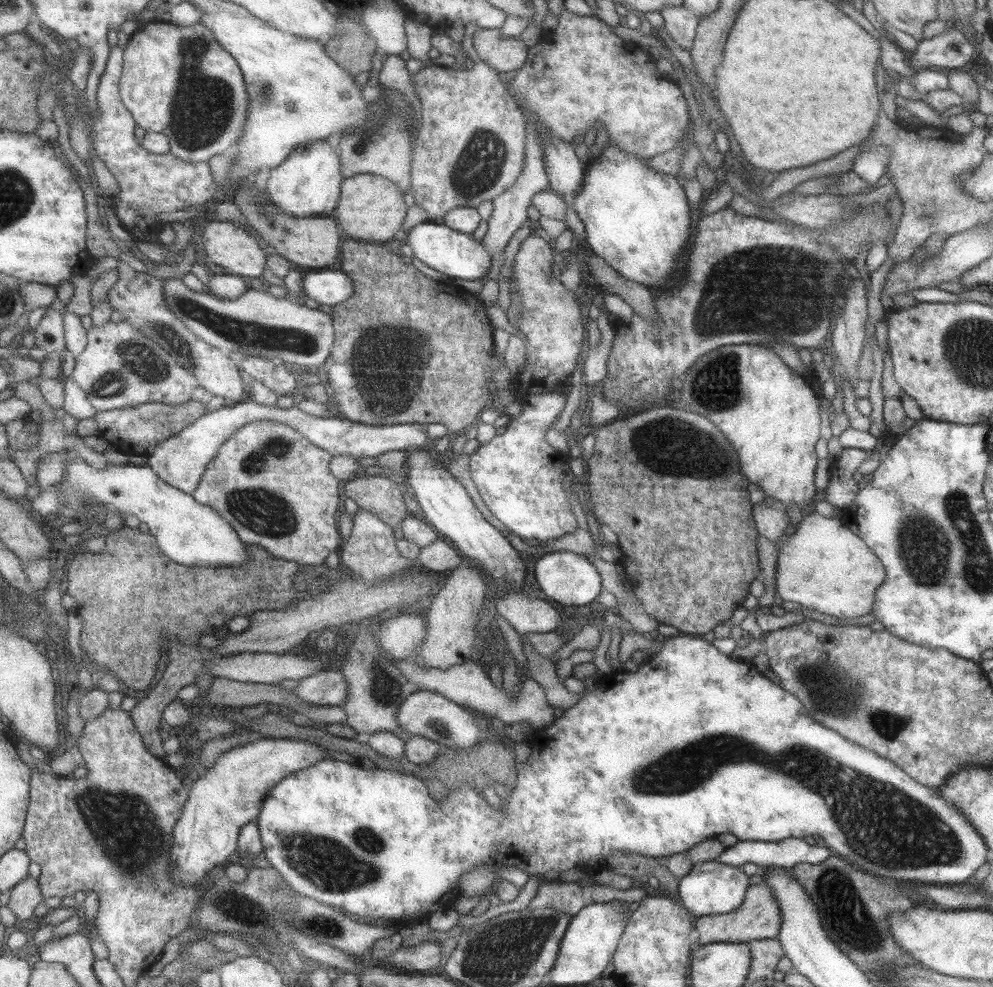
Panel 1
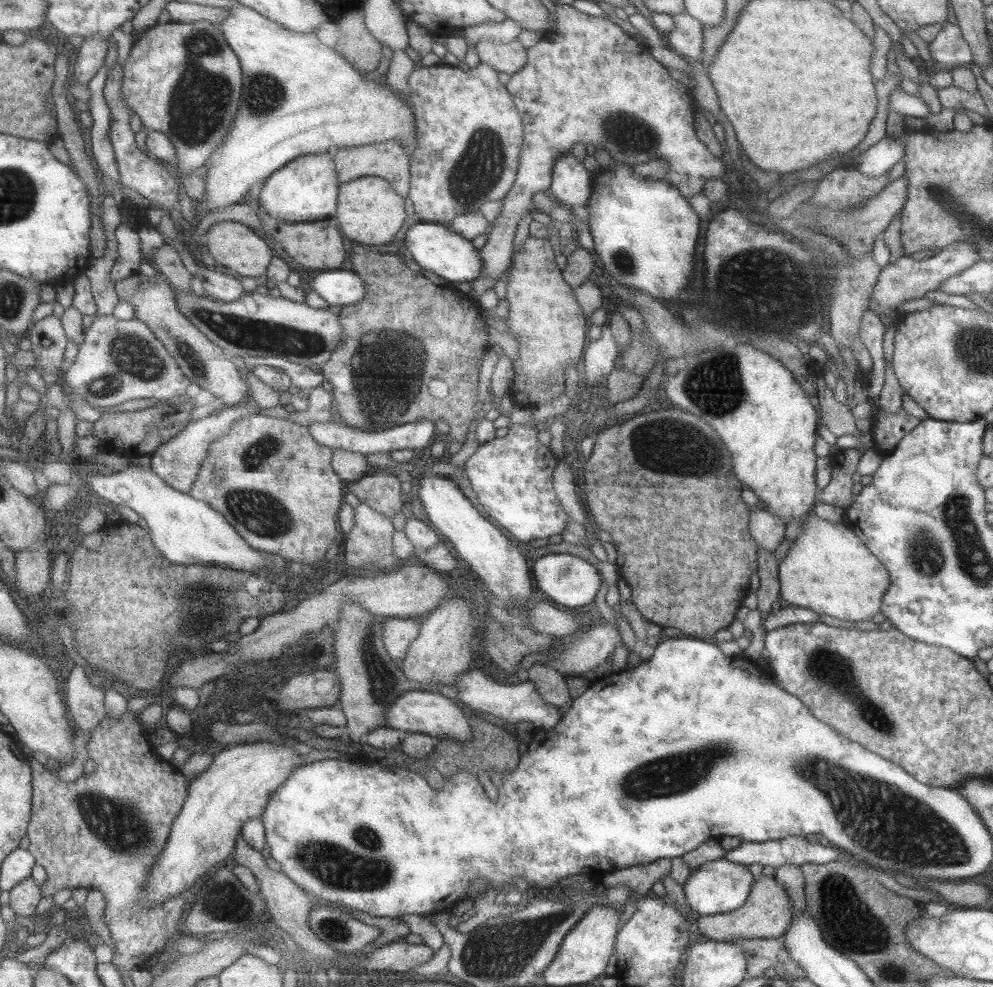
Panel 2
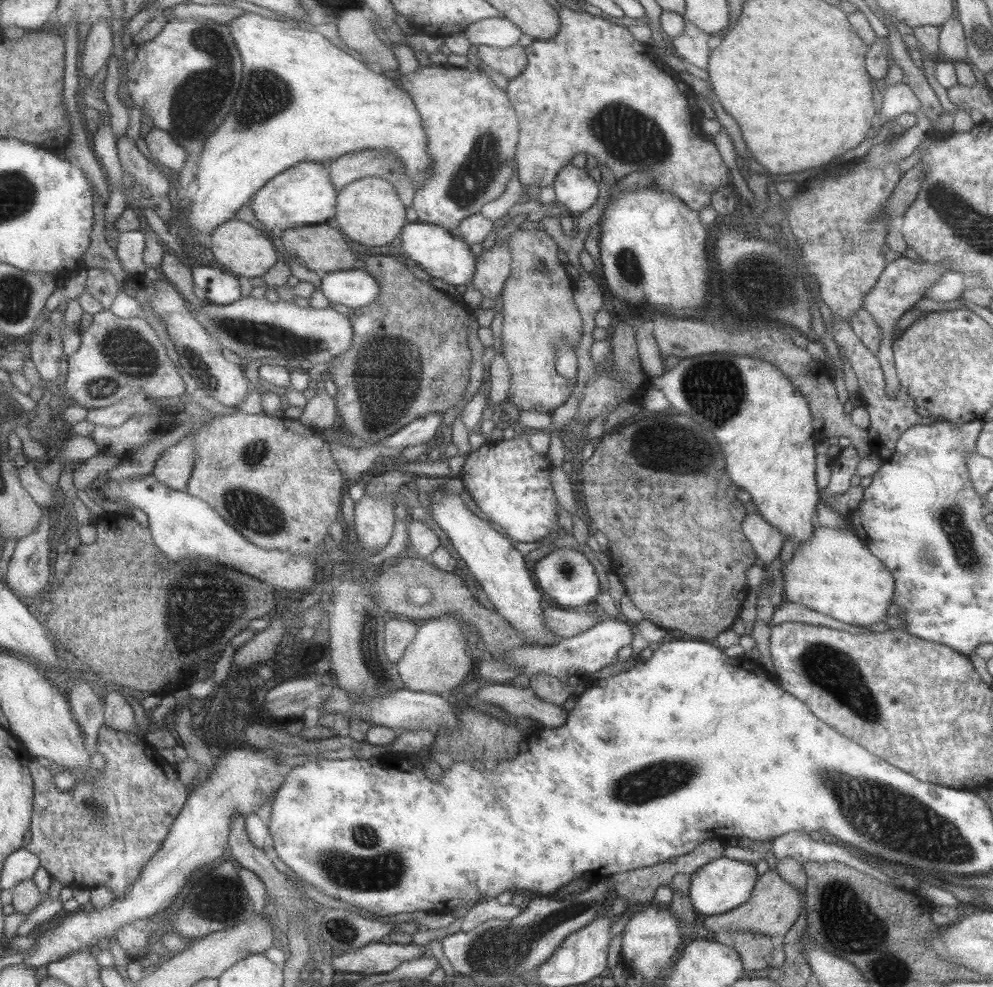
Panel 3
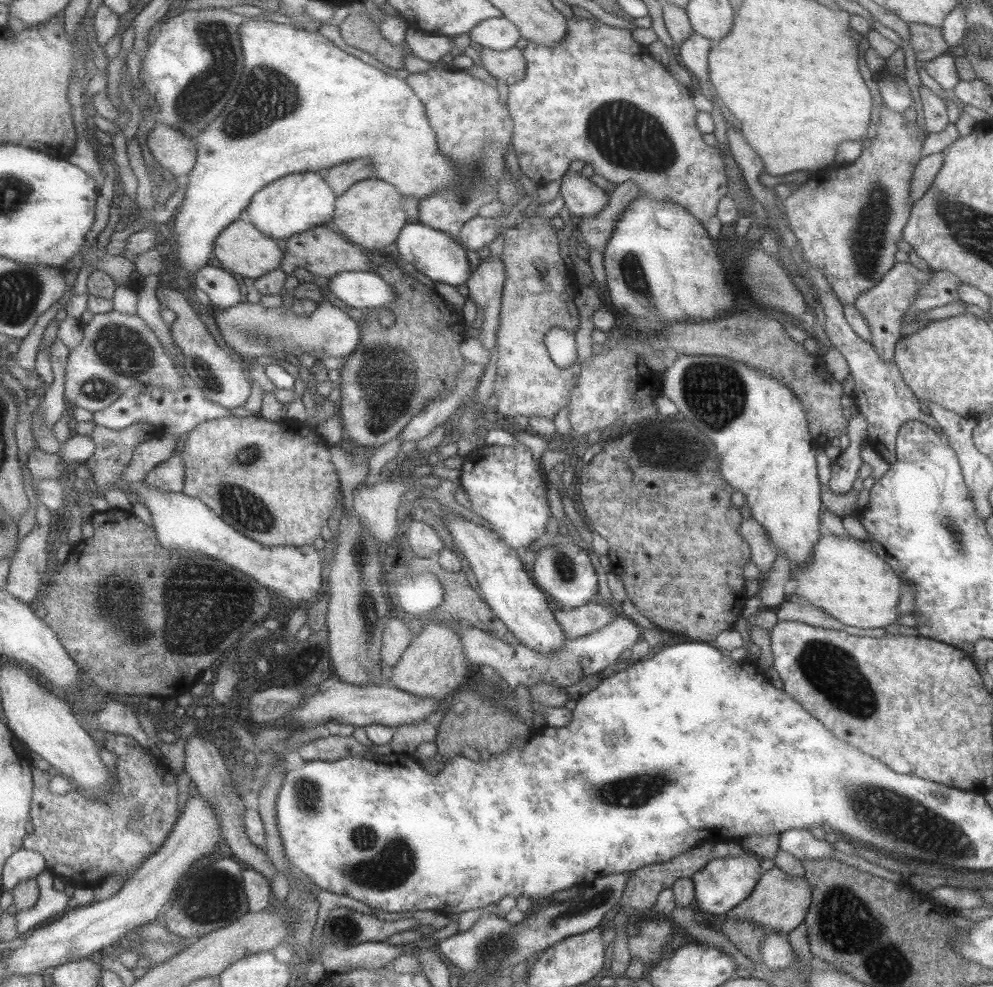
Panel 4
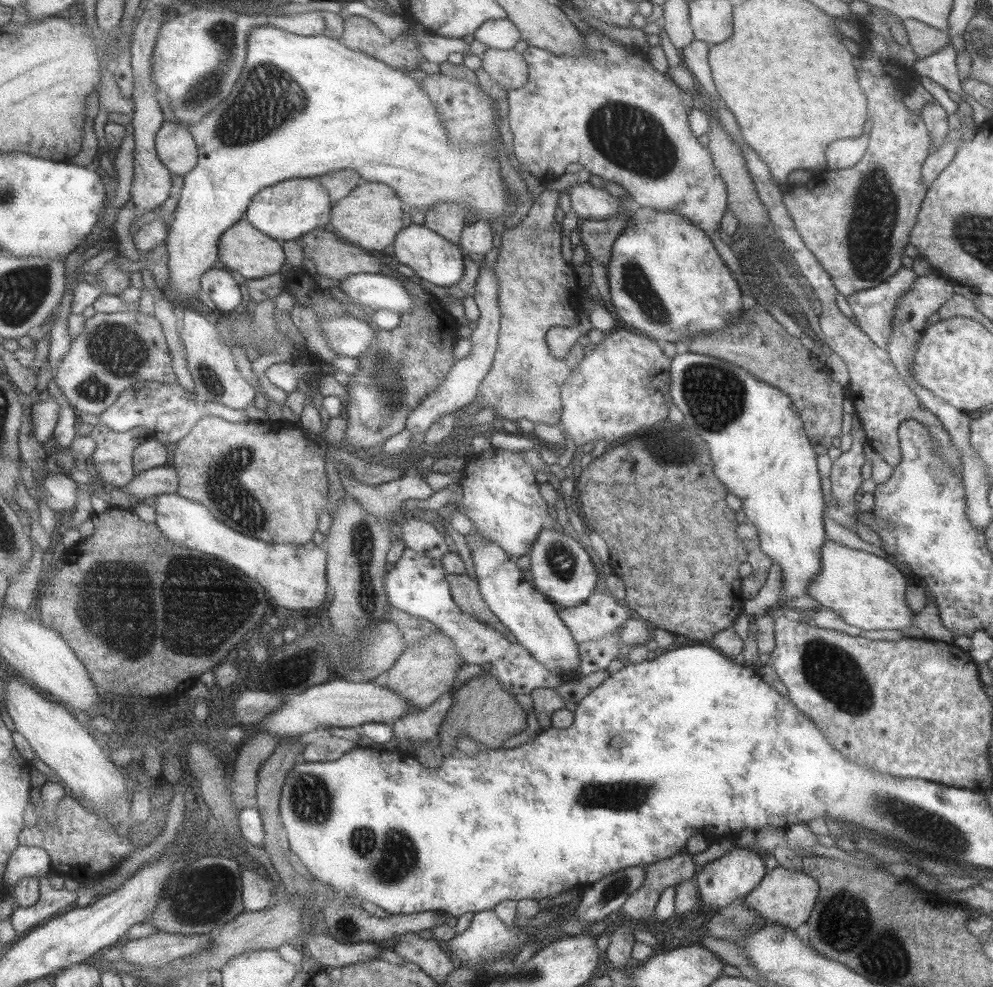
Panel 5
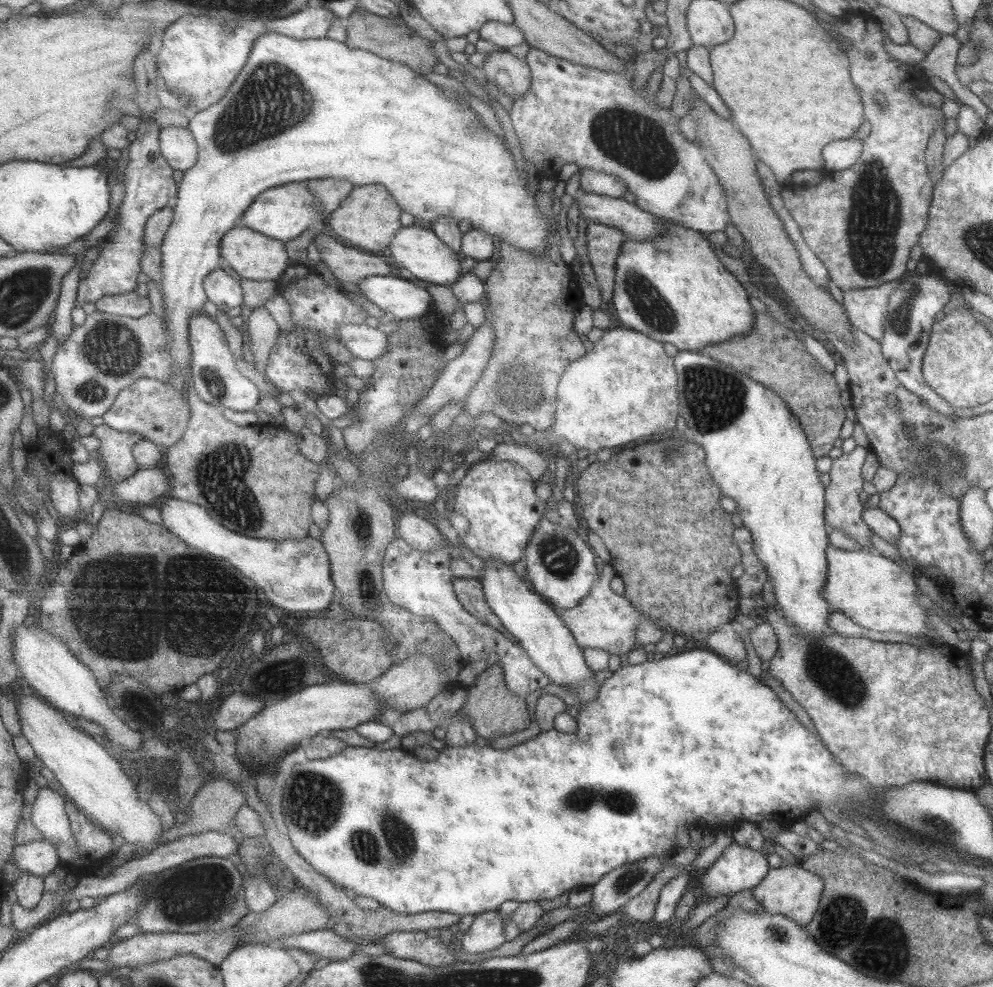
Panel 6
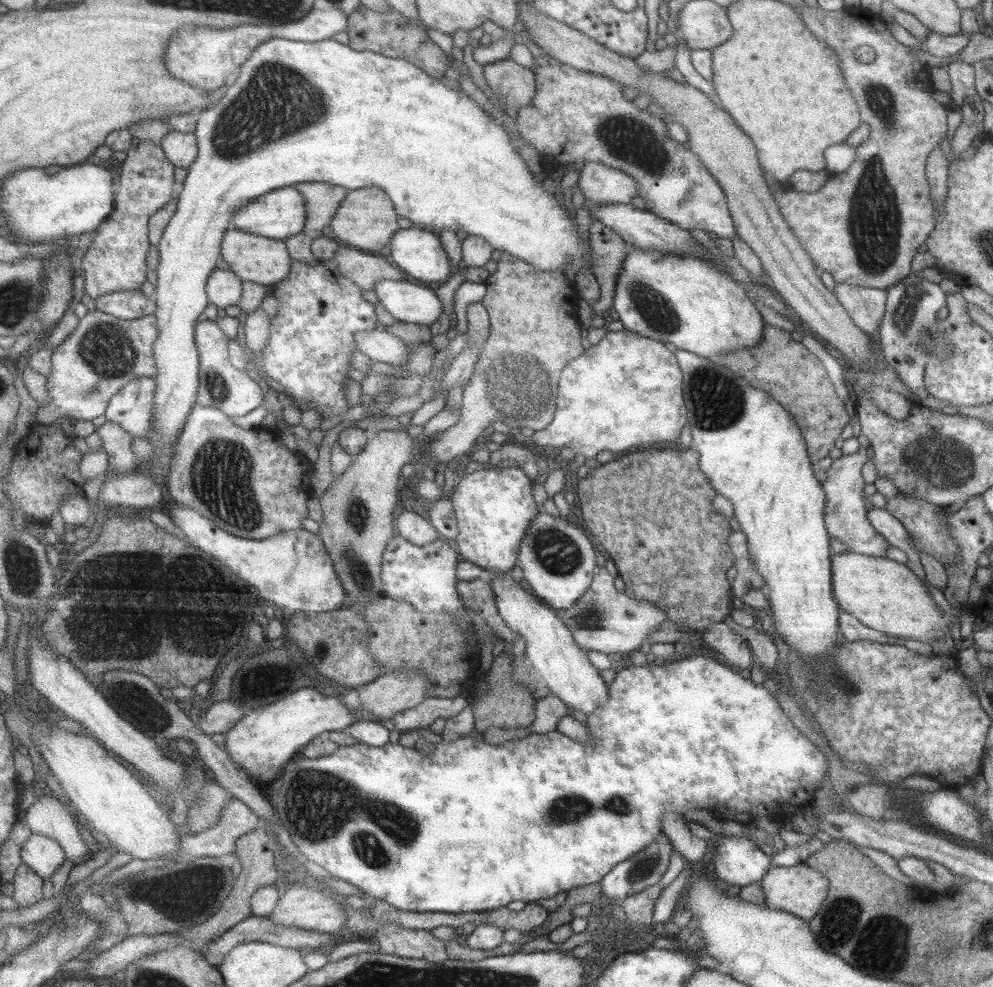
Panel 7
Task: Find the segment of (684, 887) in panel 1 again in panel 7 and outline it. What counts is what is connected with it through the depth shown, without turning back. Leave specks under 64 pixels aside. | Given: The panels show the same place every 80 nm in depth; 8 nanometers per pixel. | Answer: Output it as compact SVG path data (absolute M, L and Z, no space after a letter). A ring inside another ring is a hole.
M725 836L714 852L713 876L727 886L757 884L770 867L769 859L749 839Z

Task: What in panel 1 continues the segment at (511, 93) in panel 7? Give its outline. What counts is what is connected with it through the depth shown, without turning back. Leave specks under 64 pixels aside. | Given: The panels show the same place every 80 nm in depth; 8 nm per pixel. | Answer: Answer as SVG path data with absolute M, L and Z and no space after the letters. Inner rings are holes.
M477 29L471 44L479 59L499 73L521 68L528 52L520 39L503 36L499 29Z

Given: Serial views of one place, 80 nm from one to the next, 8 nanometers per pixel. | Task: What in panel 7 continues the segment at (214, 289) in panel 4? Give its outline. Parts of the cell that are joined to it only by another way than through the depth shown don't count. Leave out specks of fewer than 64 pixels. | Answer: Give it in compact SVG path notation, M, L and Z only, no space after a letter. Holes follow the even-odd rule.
M215 269L208 281L210 302L218 308L229 308L242 302L243 280L231 270Z

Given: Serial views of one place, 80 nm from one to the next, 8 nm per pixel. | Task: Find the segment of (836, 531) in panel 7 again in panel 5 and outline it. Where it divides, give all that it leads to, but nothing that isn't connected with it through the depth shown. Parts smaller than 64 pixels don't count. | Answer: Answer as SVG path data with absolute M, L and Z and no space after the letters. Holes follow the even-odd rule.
M862 427L852 428L850 435L852 443L849 450L832 461L829 477L831 501L826 506L824 515L852 531L858 513L854 494L862 482L860 473L865 461L861 449L863 442L867 440Z

